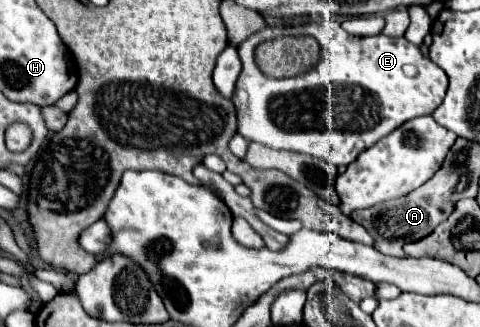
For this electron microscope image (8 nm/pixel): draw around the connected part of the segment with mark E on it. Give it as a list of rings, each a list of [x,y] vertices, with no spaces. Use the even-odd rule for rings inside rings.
[[[321,20],[319,24],[301,24],[301,26],[267,26],[261,32],[251,34],[247,40],[243,40],[239,46],[239,56],[243,62],[241,76],[235,86],[235,108],[237,108],[237,120],[239,120],[239,134],[243,134],[251,142],[261,142],[269,148],[277,150],[293,150],[293,152],[303,152],[315,158],[323,158],[331,164],[335,164],[338,173],[342,174],[347,166],[367,148],[371,148],[377,140],[399,128],[403,122],[433,114],[433,110],[441,104],[445,98],[447,90],[447,74],[433,64],[429,58],[421,54],[421,50],[411,44],[405,38],[391,38],[391,36],[353,36],[347,34],[337,20]],[[283,34],[309,34],[315,36],[319,46],[321,46],[321,60],[317,66],[313,66],[309,72],[301,72],[299,76],[293,78],[283,78],[275,80],[265,76],[253,58],[253,52],[257,44],[269,38],[277,38]],[[337,86],[345,86],[347,90],[347,112],[343,110],[345,106],[339,104],[337,100],[333,102],[333,90]]]

